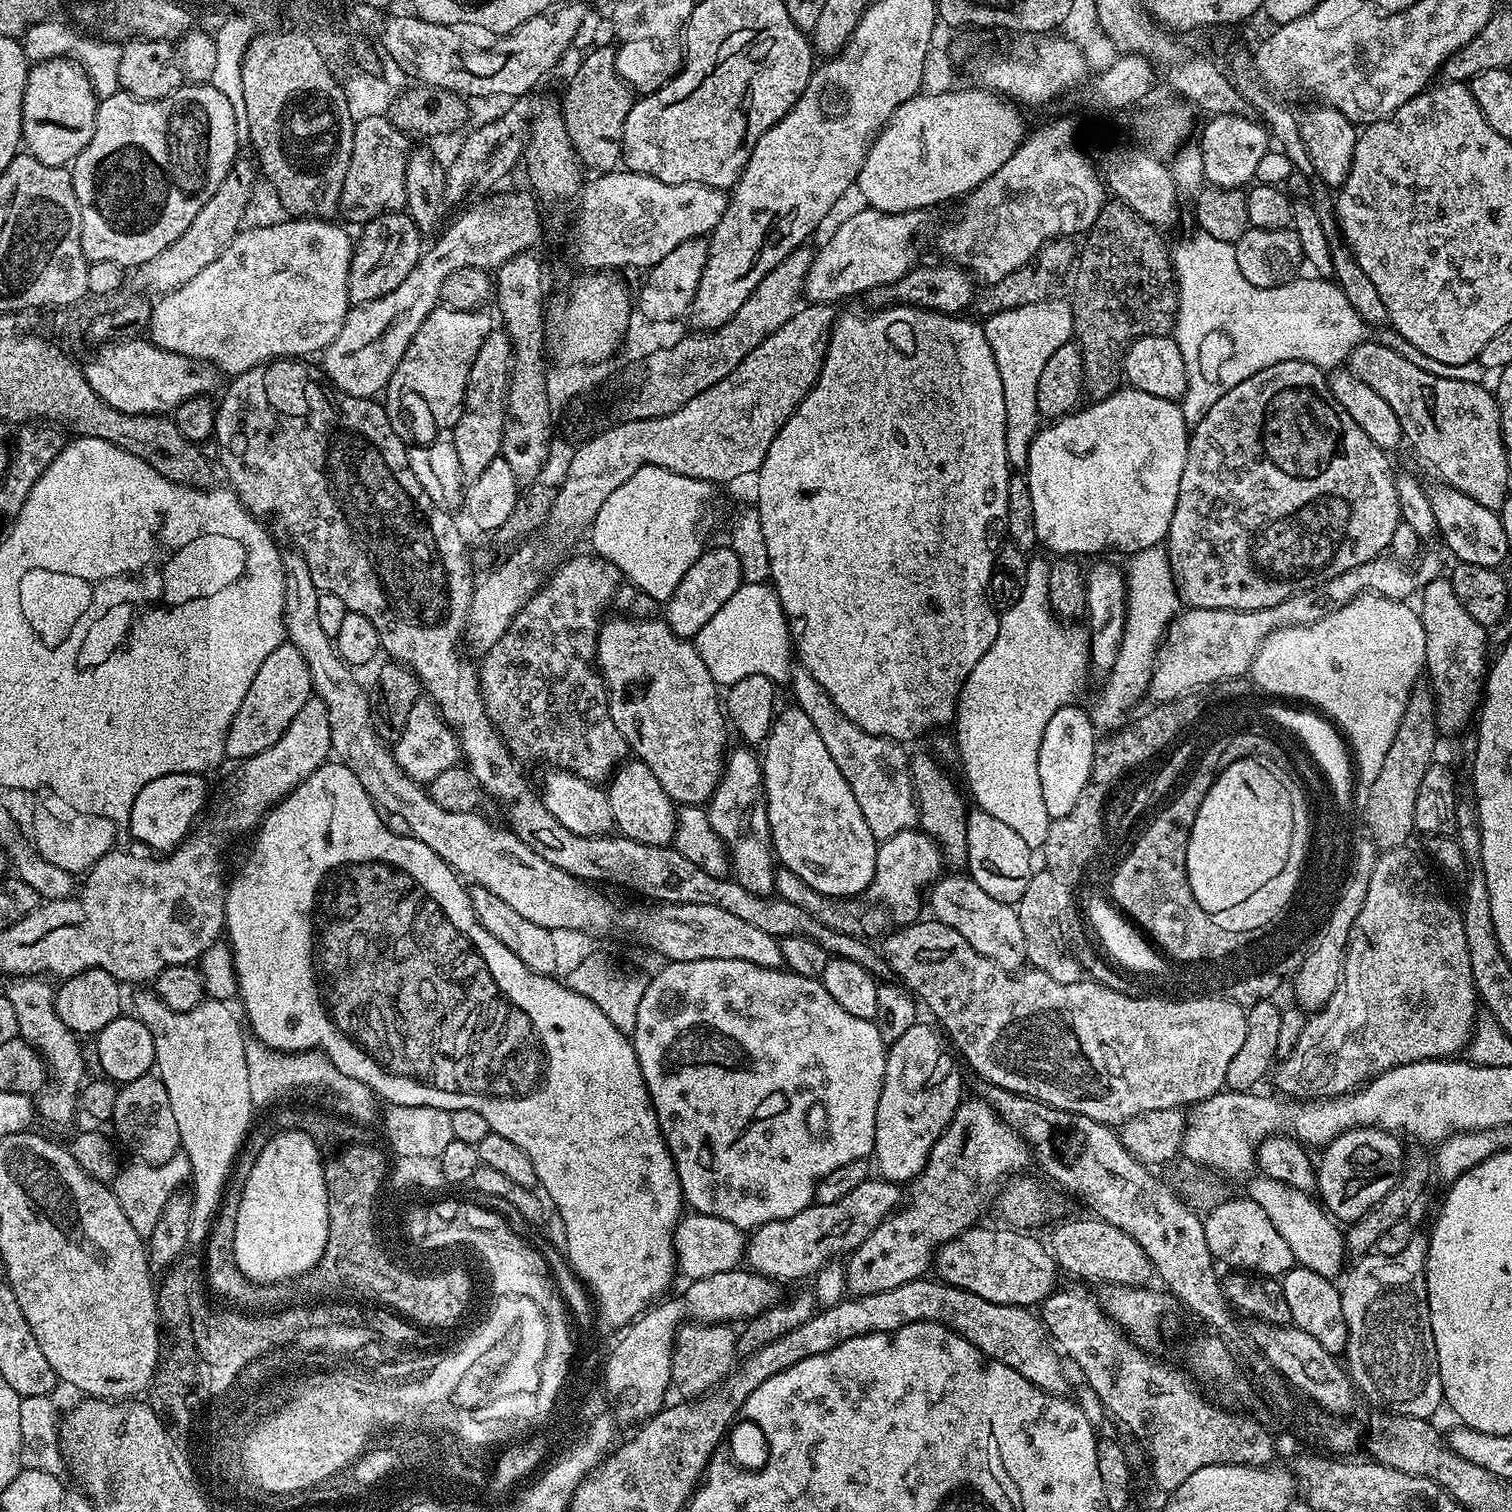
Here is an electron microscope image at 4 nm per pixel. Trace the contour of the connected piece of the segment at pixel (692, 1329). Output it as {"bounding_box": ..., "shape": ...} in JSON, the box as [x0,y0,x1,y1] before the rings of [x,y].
{"bounding_box":[671,1322,737,1399],"shape":[[[686,1322],[677,1329],[671,1354],[671,1385],[683,1399],[699,1399],[712,1391],[735,1365],[737,1333],[731,1325]]]}

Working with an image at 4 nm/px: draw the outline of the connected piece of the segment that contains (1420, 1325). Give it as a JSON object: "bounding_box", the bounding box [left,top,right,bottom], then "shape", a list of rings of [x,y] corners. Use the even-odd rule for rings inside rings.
{"bounding_box":[1339,1234,1444,1420],"shape":[[[1413,1234],[1410,1238],[1410,1246],[1406,1246],[1406,1250],[1401,1250],[1399,1254],[1394,1254],[1393,1256],[1382,1256],[1379,1254],[1365,1254],[1359,1259],[1355,1261],[1356,1265],[1353,1266],[1352,1272],[1345,1271],[1342,1276],[1342,1281],[1344,1280],[1344,1284],[1341,1283],[1339,1285],[1340,1297],[1342,1298],[1342,1315],[1346,1317],[1346,1330],[1348,1331],[1348,1341],[1346,1342],[1346,1346],[1343,1350],[1343,1355],[1345,1357],[1348,1356],[1348,1360],[1346,1359],[1346,1371],[1349,1376],[1352,1378],[1352,1383],[1358,1389],[1359,1395],[1361,1397],[1364,1396],[1368,1400],[1373,1400],[1376,1404],[1381,1404],[1381,1409],[1387,1410],[1389,1413],[1398,1415],[1398,1416],[1413,1416],[1414,1418],[1422,1418],[1423,1420],[1428,1420],[1432,1418],[1432,1415],[1435,1414],[1439,1408],[1442,1408],[1444,1404],[1444,1391],[1442,1390],[1442,1378],[1440,1377],[1440,1371],[1438,1370],[1438,1354],[1436,1353],[1436,1347],[1434,1346],[1434,1330],[1430,1326],[1430,1306],[1428,1305],[1428,1291],[1426,1290],[1426,1274],[1424,1271],[1426,1270],[1426,1258],[1428,1257],[1428,1236],[1422,1234]]]}

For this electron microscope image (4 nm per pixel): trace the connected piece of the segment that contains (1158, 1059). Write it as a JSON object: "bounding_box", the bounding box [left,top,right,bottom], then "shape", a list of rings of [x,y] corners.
{"bounding_box":[882,918,1248,1126],"shape":[[[924,918],[915,924],[905,924],[892,931],[883,937],[885,940],[884,944],[882,943],[882,955],[892,968],[892,976],[907,988],[923,1007],[925,1004],[936,1015],[937,1021],[935,1020],[935,1023],[943,1029],[954,1048],[954,1043],[956,1043],[957,1049],[955,1048],[955,1051],[959,1053],[962,1060],[962,1055],[964,1055],[965,1062],[981,1076],[979,1078],[981,1081],[998,1086],[1002,1090],[1015,1092],[1017,1096],[1029,1096],[1032,1100],[1040,1100],[1058,1110],[1066,1110],[1079,1116],[1085,1116],[1099,1124],[1119,1126],[1134,1119],[1135,1116],[1145,1116],[1150,1110],[1183,1109],[1184,1104],[1195,1106],[1200,1101],[1216,1095],[1224,1088],[1226,1069],[1229,1068],[1230,1061],[1233,1060],[1234,1054],[1238,1054],[1238,1049],[1242,1047],[1242,1041],[1246,1038],[1248,1014],[1243,1007],[1234,1002],[1225,1004],[1204,1000],[1204,1003],[1167,1004],[1155,1001],[1128,1000],[1123,996],[1118,996],[1117,990],[1110,990],[1091,978],[1081,978],[1078,982],[1067,984],[1066,982],[1054,982],[1054,978],[1050,978],[1050,974],[1042,974],[1035,970],[1015,972],[1007,968],[999,968],[994,962],[990,962],[990,958],[978,954],[978,950],[974,950],[970,946],[970,942],[966,942],[966,938],[962,938],[962,934],[958,934],[958,930],[950,930],[950,926],[946,926],[935,918]]]}

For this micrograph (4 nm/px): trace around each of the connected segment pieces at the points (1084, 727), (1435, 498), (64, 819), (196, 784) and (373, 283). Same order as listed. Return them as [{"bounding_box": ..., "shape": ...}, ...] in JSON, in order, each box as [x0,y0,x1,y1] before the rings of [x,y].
[{"bounding_box":[1038,703,1097,821],"shape":[[[1075,703],[1067,704],[1058,710],[1058,714],[1054,714],[1054,718],[1050,718],[1046,725],[1046,734],[1042,734],[1042,746],[1038,746],[1038,782],[1042,782],[1042,803],[1046,806],[1049,821],[1066,818],[1066,814],[1070,814],[1091,774],[1089,764],[1092,757],[1092,739],[1097,727],[1093,724],[1087,707],[1076,707]]]},{"bounding_box":[1428,482,1510,569],"shape":[[[1440,482],[1437,485],[1437,488],[1428,488],[1428,497],[1430,506],[1434,506],[1436,527],[1439,537],[1444,538],[1445,546],[1457,556],[1455,559],[1459,563],[1499,569],[1500,563],[1510,552],[1510,545],[1506,542],[1506,530],[1502,530],[1499,515],[1448,484]]]},{"bounding_box":[32,793,118,874],"shape":[[[43,793],[34,812],[32,842],[48,863],[73,874],[89,871],[97,861],[115,847],[118,826],[104,815],[86,814],[52,793]]]},{"bounding_box":[127,772,208,854],"shape":[[[183,772],[182,774],[162,774],[162,778],[154,778],[154,782],[146,782],[142,786],[142,791],[138,793],[138,798],[134,798],[134,806],[130,810],[127,831],[132,831],[132,836],[136,840],[141,840],[148,848],[153,848],[153,853],[167,854],[173,848],[178,848],[184,837],[193,831],[197,823],[196,815],[204,808],[204,799],[208,796],[208,784],[203,775],[195,772]]]},{"bounding_box":[348,211,422,305],"shape":[[[403,211],[387,212],[378,218],[369,220],[359,229],[359,232],[360,240],[358,236],[352,249],[350,274],[348,275],[348,299],[353,305],[374,302],[374,298],[382,298],[384,294],[390,294],[390,290],[398,287],[405,280],[406,274],[410,274],[410,270],[414,270],[414,266],[422,255],[422,247],[420,248],[422,235],[419,226],[412,221],[410,215]]]}]

